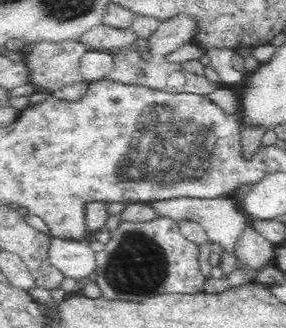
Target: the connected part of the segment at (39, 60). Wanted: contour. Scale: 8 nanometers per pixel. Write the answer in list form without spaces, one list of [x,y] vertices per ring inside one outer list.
[[[43,38],[40,42],[26,45],[24,56],[30,75],[33,77],[31,83],[37,86],[37,90],[41,86],[50,93],[64,85],[79,83],[82,81],[80,60],[87,51],[89,51],[89,47],[81,40],[69,40],[68,38],[67,40],[58,40],[57,44],[55,44],[55,40]]]

